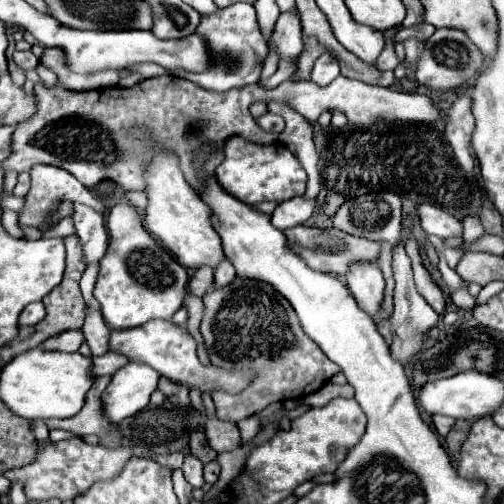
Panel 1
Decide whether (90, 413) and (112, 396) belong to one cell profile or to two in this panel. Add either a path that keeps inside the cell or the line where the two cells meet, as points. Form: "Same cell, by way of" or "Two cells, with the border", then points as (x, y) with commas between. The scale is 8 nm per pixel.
Two cells, with the border (111, 377), (108, 387), (102, 392), (101, 395), (101, 411), (104, 415), (104, 418), (106, 418), (108, 422), (117, 425)

